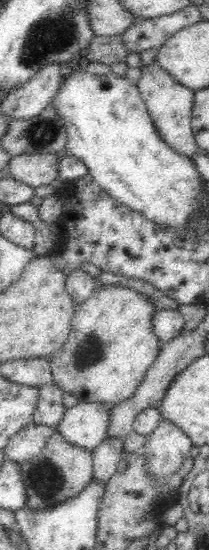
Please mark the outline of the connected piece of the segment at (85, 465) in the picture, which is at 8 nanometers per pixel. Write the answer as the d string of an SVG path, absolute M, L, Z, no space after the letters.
M54 431L44 449L21 464L21 478L26 489L25 506L32 510L46 509L80 494L93 481L92 469L91 450L68 444L60 433Z

